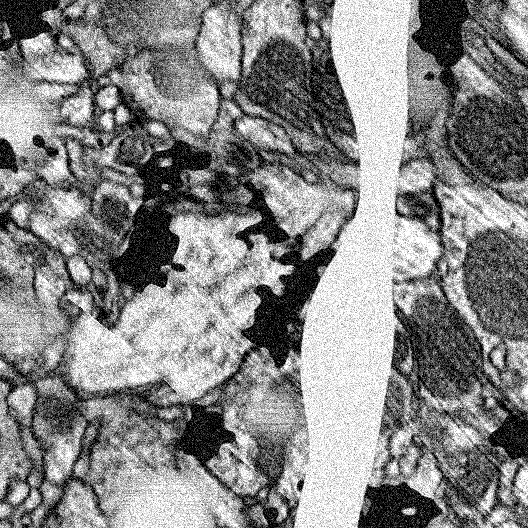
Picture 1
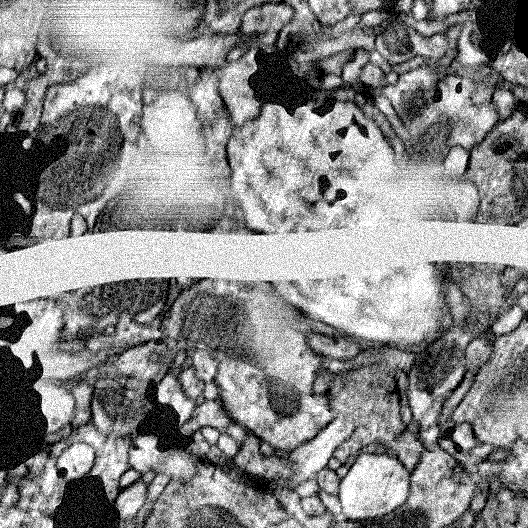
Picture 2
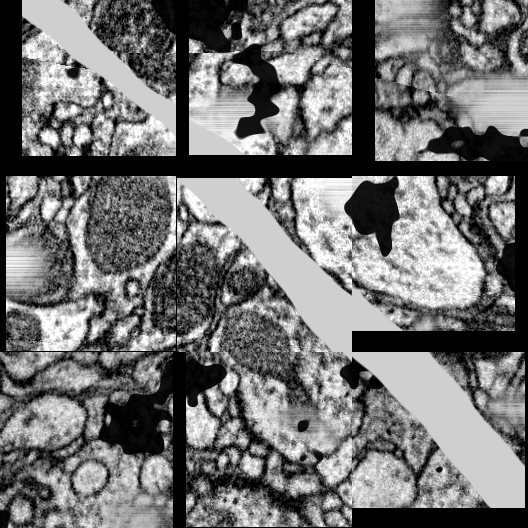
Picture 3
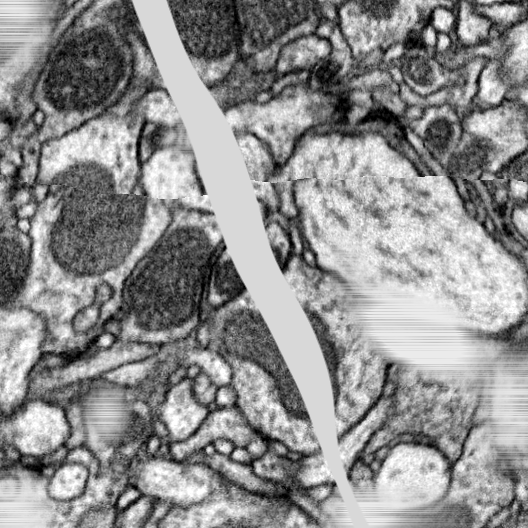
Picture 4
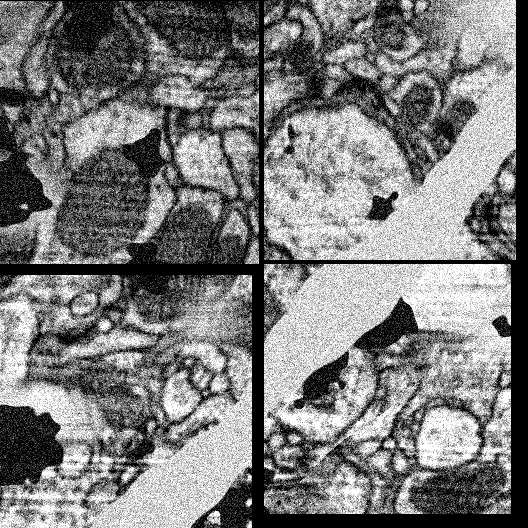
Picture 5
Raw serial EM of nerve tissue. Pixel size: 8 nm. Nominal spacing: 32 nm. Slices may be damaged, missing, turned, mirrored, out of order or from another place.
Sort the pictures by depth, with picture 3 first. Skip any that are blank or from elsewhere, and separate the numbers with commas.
3, 2, 1, 4, 5

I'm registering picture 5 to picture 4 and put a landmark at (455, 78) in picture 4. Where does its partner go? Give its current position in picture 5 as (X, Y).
(434, 41)

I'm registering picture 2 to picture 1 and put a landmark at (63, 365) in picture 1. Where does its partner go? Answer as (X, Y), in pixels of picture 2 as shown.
(446, 319)

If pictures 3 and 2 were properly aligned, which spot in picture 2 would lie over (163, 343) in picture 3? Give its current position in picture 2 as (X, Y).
(138, 338)

